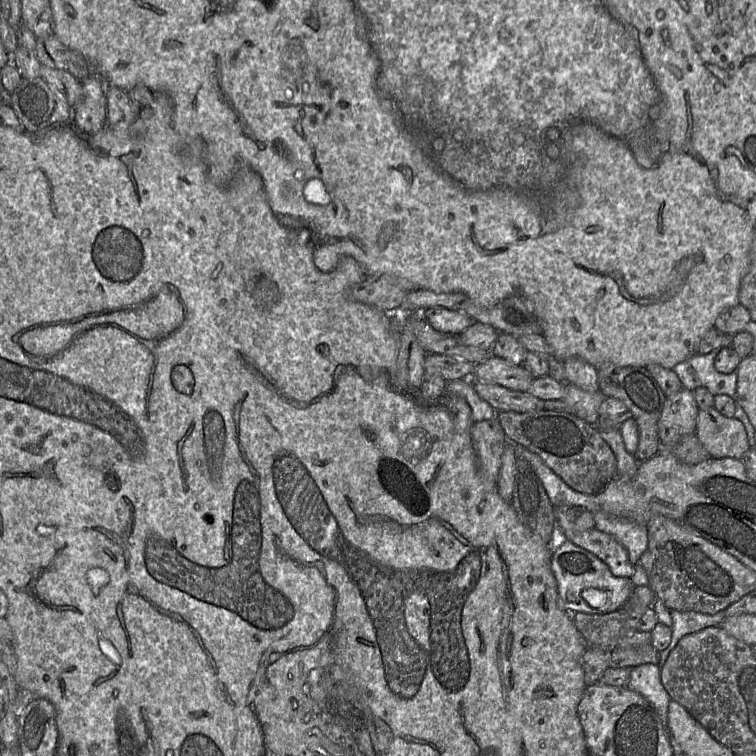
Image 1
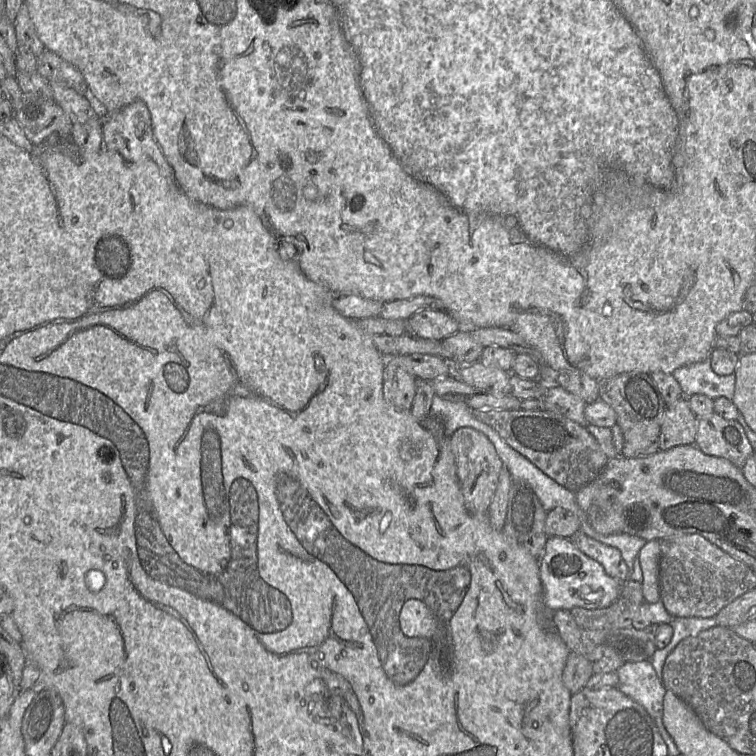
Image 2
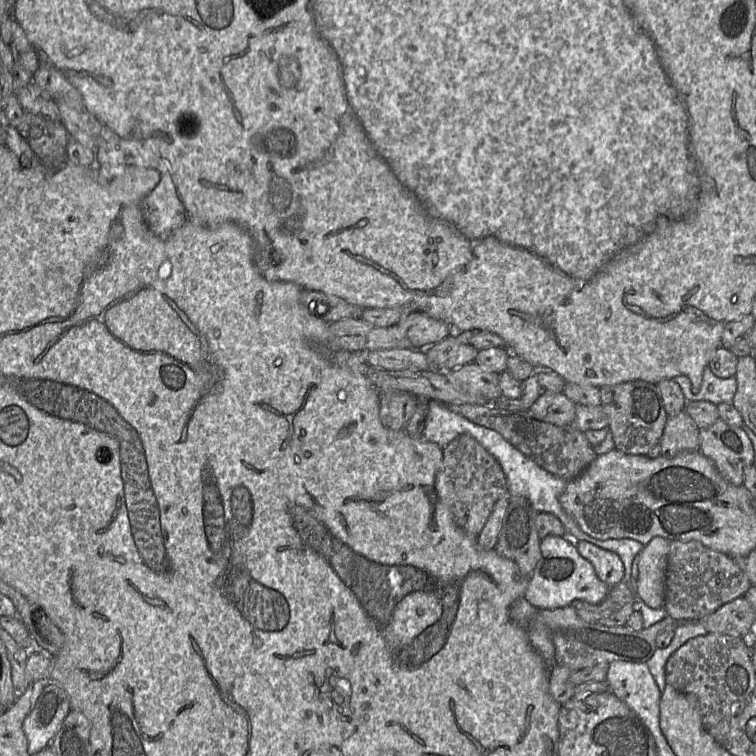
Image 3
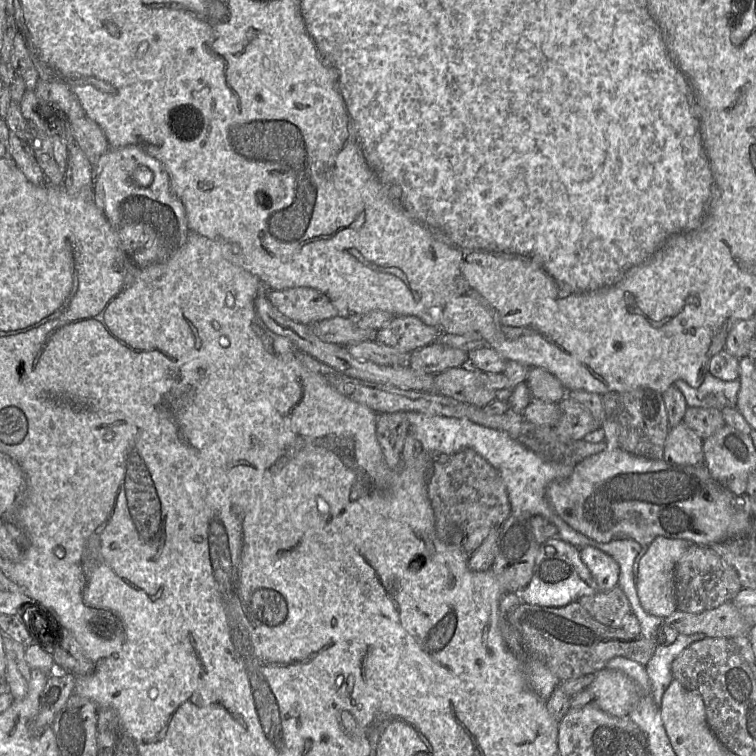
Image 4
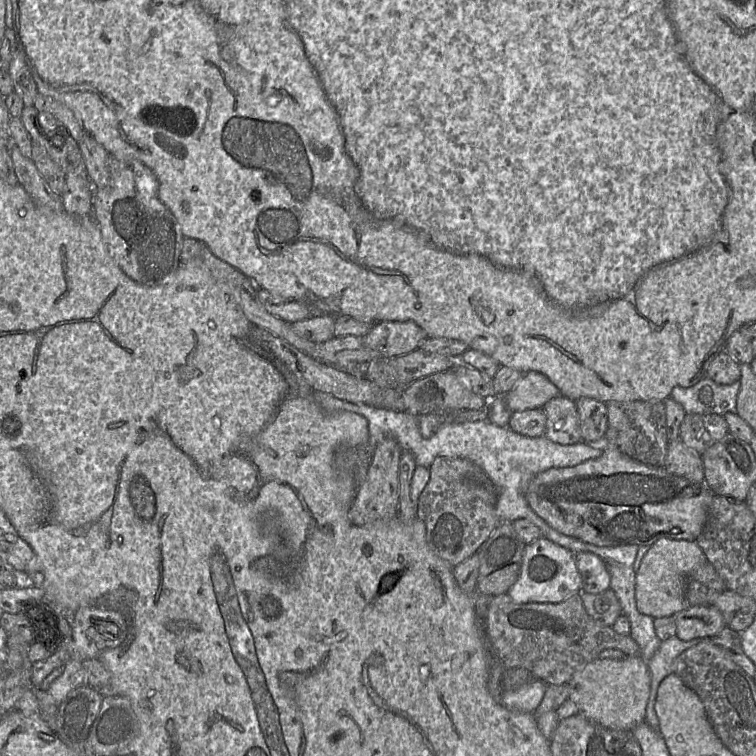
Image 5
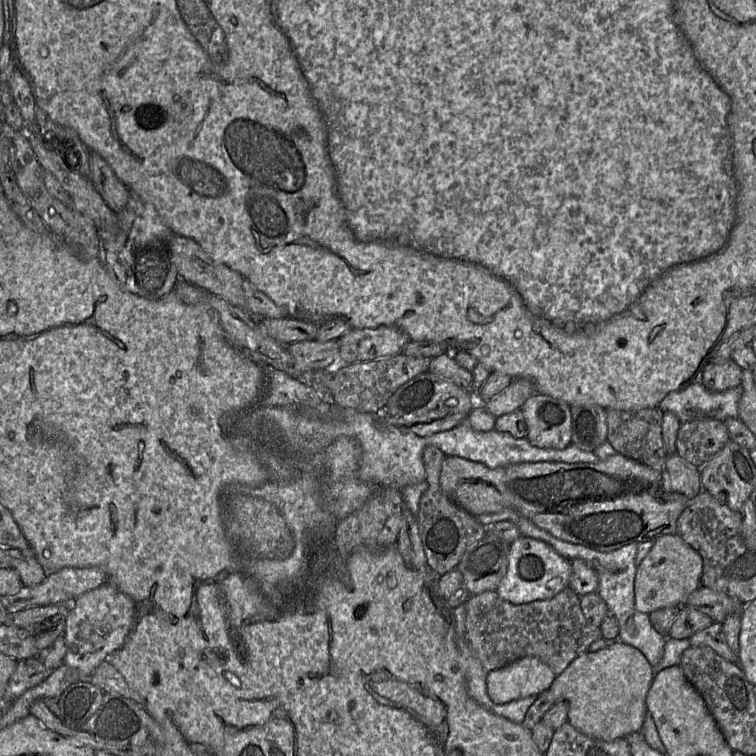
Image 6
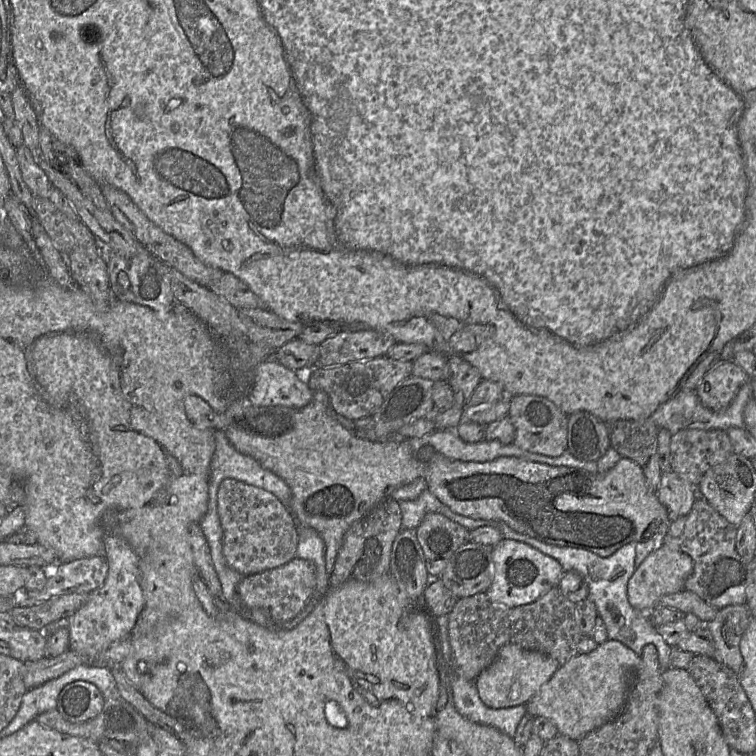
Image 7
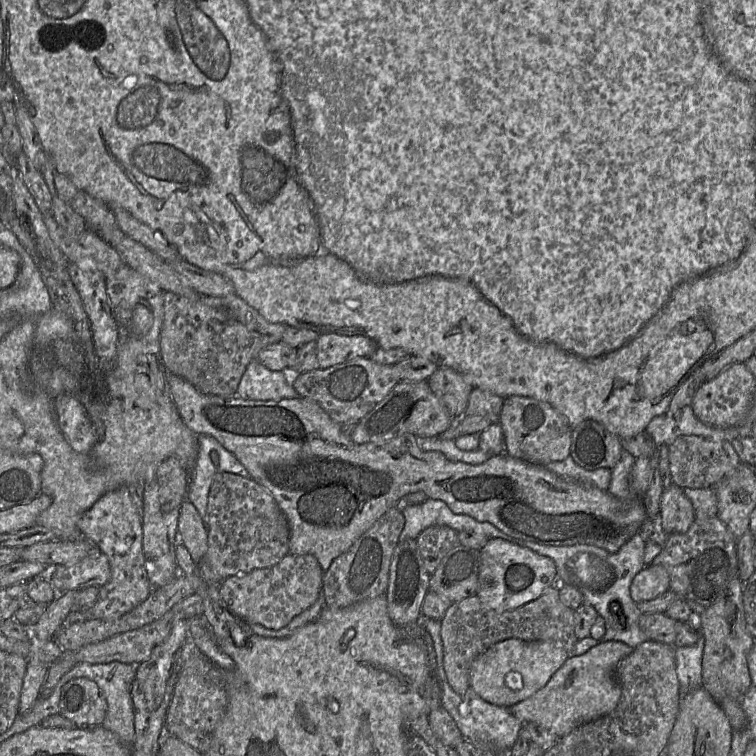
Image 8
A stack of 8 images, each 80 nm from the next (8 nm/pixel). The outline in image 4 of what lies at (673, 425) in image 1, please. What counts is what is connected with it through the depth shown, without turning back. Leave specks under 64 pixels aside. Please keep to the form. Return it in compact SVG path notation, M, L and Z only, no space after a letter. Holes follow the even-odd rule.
M682 421L669 429L662 460L668 464L681 466L704 465L702 446L703 440Z

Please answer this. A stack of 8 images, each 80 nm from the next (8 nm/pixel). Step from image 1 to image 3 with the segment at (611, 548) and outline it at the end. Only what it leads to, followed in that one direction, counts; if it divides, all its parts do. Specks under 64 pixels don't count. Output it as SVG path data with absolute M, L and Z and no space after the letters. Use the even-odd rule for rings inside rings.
M577 541L578 553L588 560L598 578L612 588L623 581L624 566L618 554L604 550L588 541Z

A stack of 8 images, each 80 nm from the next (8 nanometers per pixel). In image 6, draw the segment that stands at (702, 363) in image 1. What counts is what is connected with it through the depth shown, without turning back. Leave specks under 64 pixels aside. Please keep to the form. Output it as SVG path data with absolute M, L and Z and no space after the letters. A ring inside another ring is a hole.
M701 381L690 384L685 389L670 392L659 404L662 412L672 412L680 422L711 418L724 422L728 418L738 418L738 403L743 389L739 385L724 392L709 392Z

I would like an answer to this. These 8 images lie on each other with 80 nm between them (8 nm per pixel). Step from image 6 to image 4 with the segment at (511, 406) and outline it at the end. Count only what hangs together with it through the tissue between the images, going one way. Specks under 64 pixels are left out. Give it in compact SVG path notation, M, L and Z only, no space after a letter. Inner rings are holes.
M530 368L525 382L530 390L532 400L559 403L567 394L559 379L542 368Z

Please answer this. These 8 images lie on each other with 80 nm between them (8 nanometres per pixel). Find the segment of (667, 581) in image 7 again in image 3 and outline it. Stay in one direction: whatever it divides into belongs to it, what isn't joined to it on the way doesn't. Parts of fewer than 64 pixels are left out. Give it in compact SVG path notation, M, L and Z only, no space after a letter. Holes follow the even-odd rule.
M654 537L641 550L637 596L652 609L664 606L665 574L670 542L665 538Z

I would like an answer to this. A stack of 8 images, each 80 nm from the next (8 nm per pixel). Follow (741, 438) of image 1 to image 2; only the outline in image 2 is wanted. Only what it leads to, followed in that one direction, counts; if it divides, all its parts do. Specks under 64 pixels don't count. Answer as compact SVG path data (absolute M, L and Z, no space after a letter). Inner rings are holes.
M717 413L698 418L696 445L706 455L724 458L742 468L754 450L743 427Z

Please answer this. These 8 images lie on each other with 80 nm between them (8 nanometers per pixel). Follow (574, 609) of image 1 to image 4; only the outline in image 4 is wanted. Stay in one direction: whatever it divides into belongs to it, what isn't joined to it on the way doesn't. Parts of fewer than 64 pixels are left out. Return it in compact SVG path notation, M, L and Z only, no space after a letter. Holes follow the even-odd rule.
M551 538L539 545L529 583L515 593L526 604L562 607L583 596L594 595L598 592L601 591L598 591L588 568L580 559L578 548L559 538Z

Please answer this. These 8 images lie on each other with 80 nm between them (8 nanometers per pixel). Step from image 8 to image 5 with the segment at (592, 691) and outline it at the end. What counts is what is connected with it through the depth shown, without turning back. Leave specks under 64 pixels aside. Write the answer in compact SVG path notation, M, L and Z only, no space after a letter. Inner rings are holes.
M626 656L622 659L598 658L576 672L570 681L569 699L575 702L579 713L597 724L615 730L632 731L645 722L646 707L651 691L651 674L642 656Z

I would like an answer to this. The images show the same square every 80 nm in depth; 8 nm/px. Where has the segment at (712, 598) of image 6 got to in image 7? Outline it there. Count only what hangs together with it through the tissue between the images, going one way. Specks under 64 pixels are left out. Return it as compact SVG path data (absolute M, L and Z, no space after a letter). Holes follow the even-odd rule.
M685 590L662 596L651 610L662 607L677 608L682 611L684 615L693 614L698 617L702 624L712 621L719 610L708 605L695 593Z

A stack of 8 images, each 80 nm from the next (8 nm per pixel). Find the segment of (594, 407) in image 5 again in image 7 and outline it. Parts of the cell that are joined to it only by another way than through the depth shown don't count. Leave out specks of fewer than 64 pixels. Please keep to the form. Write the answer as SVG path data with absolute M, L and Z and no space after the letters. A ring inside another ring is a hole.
M586 411L568 415L567 450L577 459L596 462L610 447L606 422Z

